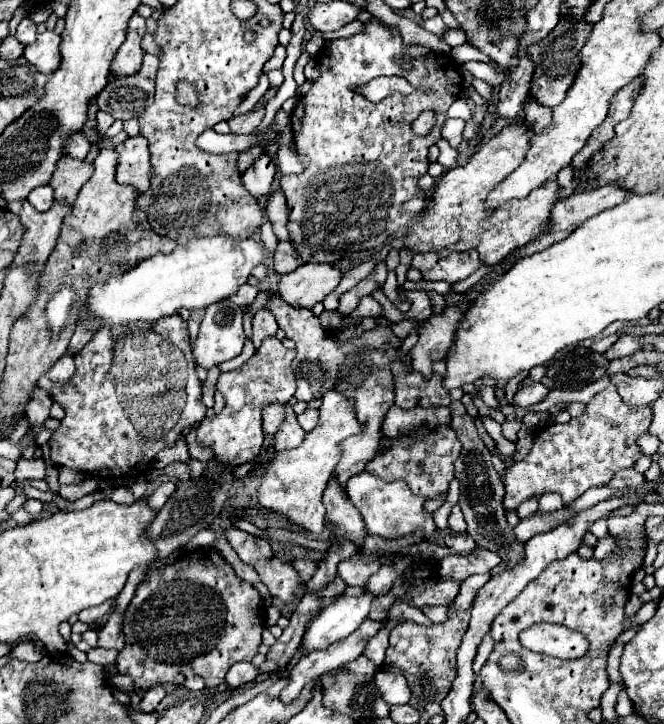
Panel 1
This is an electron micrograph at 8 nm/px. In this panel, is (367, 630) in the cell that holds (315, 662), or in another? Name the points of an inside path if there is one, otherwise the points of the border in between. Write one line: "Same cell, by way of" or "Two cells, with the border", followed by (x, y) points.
Same cell, by way of (343, 653)

